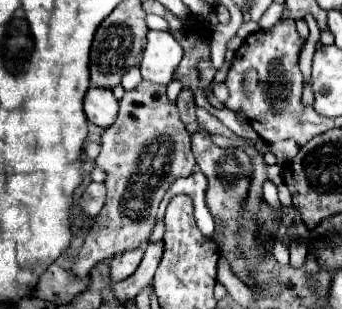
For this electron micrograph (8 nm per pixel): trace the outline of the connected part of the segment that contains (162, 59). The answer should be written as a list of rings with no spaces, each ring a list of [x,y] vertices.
[[[149,30],[147,46],[143,50],[143,60],[141,60],[141,74],[145,80],[167,86],[173,80],[173,74],[181,58],[183,58],[183,48],[169,32]]]

